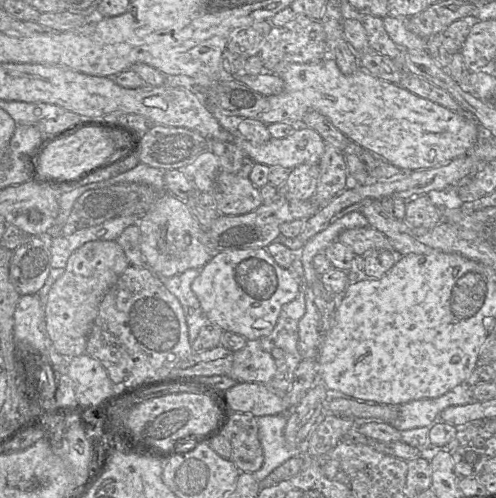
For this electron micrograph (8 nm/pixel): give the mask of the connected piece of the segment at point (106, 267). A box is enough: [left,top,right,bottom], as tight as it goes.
[45,241,130,358]

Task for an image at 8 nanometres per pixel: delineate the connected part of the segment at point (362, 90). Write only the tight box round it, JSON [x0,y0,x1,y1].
[259,56,480,171]

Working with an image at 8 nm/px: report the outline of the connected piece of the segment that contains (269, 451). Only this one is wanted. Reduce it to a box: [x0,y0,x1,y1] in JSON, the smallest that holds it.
[253,414,301,482]

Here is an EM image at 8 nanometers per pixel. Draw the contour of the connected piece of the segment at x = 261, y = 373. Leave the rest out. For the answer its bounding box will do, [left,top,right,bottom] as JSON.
[229,291,306,397]

